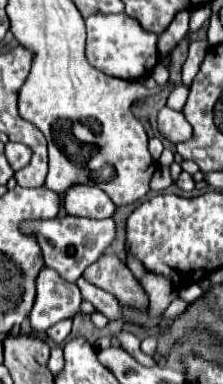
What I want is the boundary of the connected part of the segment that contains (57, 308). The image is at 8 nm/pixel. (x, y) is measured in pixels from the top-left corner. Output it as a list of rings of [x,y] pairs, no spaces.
[[[44,267],[38,277],[38,297],[30,313],[30,323],[36,333],[46,333],[54,323],[72,319],[80,313],[82,293],[76,283],[62,281],[54,269]]]

